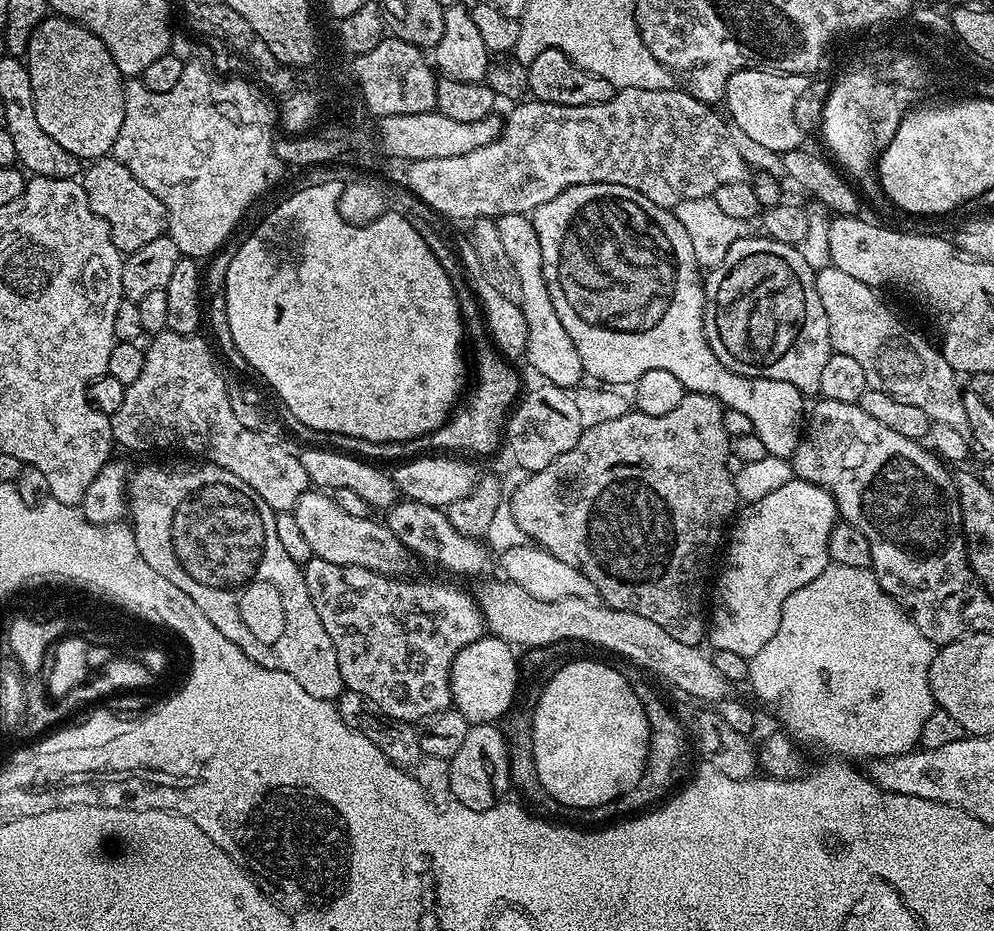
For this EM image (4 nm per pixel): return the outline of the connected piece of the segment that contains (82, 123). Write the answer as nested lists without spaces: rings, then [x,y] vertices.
[[[49,14],[30,38],[26,63],[34,94],[34,114],[38,114],[38,126],[42,126],[42,130],[46,130],[46,134],[54,138],[58,146],[62,146],[62,150],[70,150],[70,154],[74,154],[82,162],[107,157],[118,138],[118,130],[122,130],[126,84],[102,41],[89,28],[82,27],[76,21]]]

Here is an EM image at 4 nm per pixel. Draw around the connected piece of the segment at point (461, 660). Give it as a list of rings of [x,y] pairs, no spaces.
[[[491,634],[458,650],[450,670],[450,690],[455,711],[461,712],[469,725],[491,724],[508,713],[518,687],[518,656],[512,652],[513,645]]]

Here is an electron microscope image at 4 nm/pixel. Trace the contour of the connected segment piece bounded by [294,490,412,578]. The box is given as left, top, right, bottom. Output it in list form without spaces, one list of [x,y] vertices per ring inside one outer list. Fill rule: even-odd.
[[[309,490],[295,506],[296,521],[299,529],[310,542],[310,550],[317,560],[368,568],[383,576],[404,578],[412,568],[412,552],[387,528],[379,524],[376,518],[354,518],[346,514],[342,506],[327,491]]]

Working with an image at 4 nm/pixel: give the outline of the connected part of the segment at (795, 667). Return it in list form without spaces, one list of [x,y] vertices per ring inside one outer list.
[[[832,564],[822,574],[818,574],[818,578],[814,578],[814,582],[810,582],[806,586],[802,586],[802,590],[794,590],[794,594],[790,594],[790,598],[786,598],[786,602],[782,606],[782,618],[778,622],[778,630],[774,634],[774,638],[770,638],[770,642],[766,642],[764,649],[756,656],[751,657],[748,666],[748,679],[747,683],[752,684],[752,692],[761,700],[764,704],[769,704],[770,707],[776,708],[776,716],[781,720],[783,727],[787,729],[789,733],[797,741],[800,740],[817,740],[822,747],[828,752],[841,752],[844,756],[853,756],[856,760],[867,761],[869,758],[875,758],[877,756],[902,756],[905,752],[913,751],[919,745],[920,735],[922,734],[922,726],[926,726],[926,718],[930,718],[932,709],[934,707],[934,701],[932,699],[932,691],[930,690],[930,678],[928,677],[928,671],[930,666],[934,662],[936,653],[938,651],[937,645],[930,642],[930,638],[926,638],[926,634],[922,634],[922,630],[918,630],[918,626],[908,616],[907,612],[896,603],[892,597],[886,595],[882,590],[882,586],[876,580],[876,574],[871,568],[855,568],[854,566],[838,566]]]

